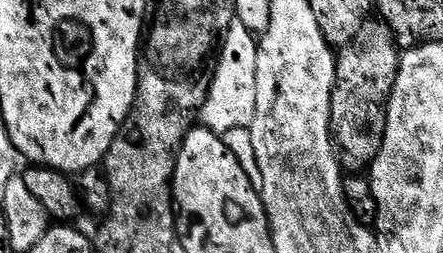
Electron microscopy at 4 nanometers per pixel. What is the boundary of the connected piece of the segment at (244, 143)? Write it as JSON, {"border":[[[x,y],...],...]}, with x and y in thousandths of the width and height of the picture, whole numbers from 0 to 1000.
{"border":[[[533,83],[517,103],[490,221],[490,285],[467,399],[454,423],[451,482],[488,534],[501,538],[521,605],[549,652],[549,676],[573,731],[587,727],[589,688],[576,636],[564,494],[576,462],[576,304],[580,300],[580,174],[573,126]]]}

